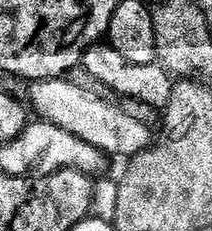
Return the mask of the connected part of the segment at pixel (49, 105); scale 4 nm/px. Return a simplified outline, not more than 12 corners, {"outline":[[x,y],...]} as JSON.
{"outline":[[65,77],[31,82],[45,121],[111,159],[152,145],[151,127]]}

